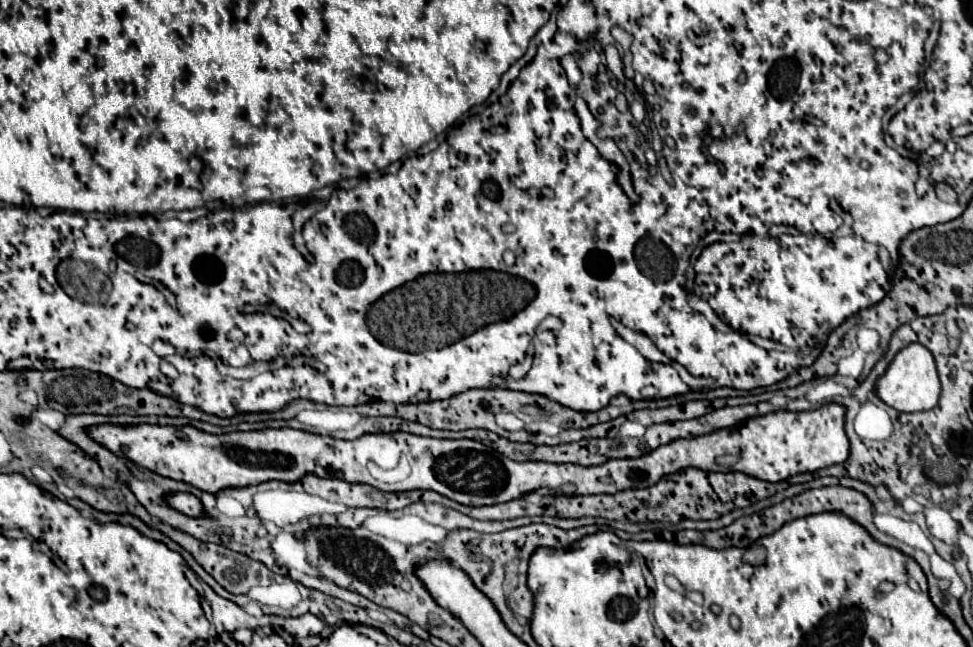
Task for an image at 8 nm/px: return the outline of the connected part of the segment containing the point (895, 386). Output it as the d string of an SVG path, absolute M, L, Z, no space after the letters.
M914 342L914 344L906 346L904 350L900 350L896 354L896 358L892 360L892 364L888 366L886 374L878 380L878 396L888 406L896 408L898 412L932 410L938 404L940 390L942 390L942 384L940 384L940 378L938 378L934 354L918 342Z

